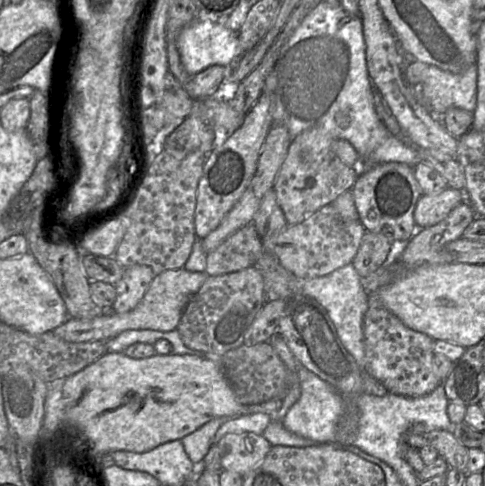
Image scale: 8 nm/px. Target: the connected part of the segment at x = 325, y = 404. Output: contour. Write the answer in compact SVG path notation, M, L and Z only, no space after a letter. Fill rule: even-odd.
M300 363L296 369L296 375L299 380L301 394L299 399L289 408L281 422L292 433L312 442L326 443L326 440L336 436L336 425L343 419L340 418L340 399L329 384Z

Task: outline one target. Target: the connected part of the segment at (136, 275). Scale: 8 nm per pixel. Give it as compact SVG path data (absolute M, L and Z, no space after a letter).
M135 264L124 269L124 274L116 284L116 299L112 312L121 314L132 310L143 298L155 274L145 265Z

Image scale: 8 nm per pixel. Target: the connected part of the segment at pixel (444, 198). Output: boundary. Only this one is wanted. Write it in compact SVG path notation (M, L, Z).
M447 187L440 193L423 194L414 209L415 223L422 228L427 228L441 222L464 201L464 192L465 190Z

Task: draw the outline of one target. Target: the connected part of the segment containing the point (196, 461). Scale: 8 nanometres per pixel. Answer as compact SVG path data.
M219 417L210 420L194 432L181 439L185 452L194 465L201 466L212 445L212 439L215 433L228 419L228 417Z

